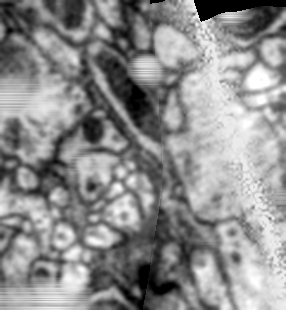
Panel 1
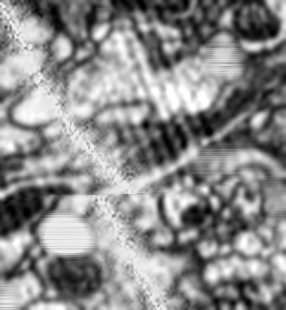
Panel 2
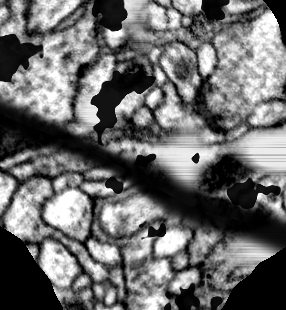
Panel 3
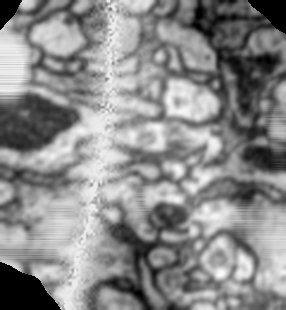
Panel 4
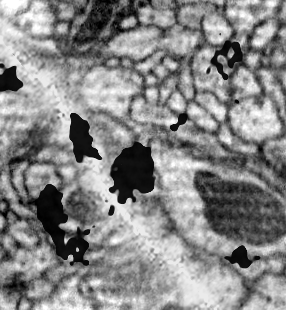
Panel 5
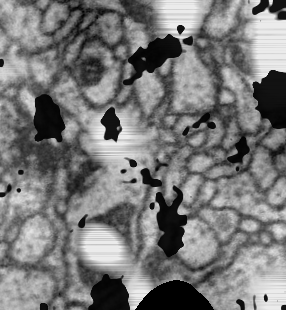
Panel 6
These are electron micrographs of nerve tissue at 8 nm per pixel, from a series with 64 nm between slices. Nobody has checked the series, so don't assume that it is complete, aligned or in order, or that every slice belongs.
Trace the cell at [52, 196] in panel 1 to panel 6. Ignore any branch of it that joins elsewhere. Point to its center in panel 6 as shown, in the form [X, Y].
[43, 65]

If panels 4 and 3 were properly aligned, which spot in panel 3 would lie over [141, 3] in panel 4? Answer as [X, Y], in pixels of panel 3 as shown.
[173, 232]

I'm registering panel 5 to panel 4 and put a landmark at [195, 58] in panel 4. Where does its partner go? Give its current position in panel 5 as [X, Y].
[137, 47]

